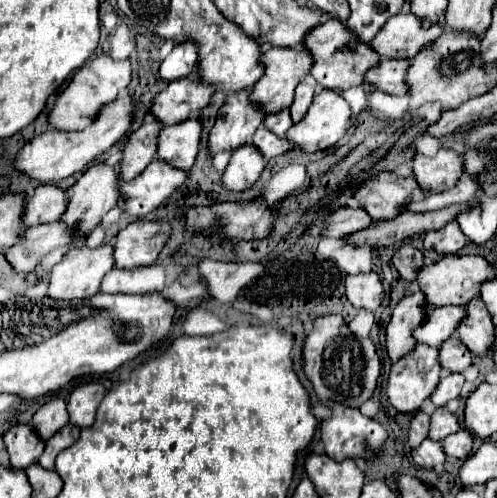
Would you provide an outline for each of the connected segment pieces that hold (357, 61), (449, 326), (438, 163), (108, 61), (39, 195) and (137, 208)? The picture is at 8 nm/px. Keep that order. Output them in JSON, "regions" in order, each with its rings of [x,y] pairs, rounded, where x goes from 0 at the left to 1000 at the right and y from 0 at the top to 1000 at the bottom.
{"regions":[[[[662,40],[638,56],[630,56],[618,76],[614,88],[622,100],[630,100],[630,141],[626,153],[638,161],[638,169],[646,177],[670,177],[670,181],[698,181],[706,173],[726,173],[734,145],[746,141],[751,133],[763,133],[767,112],[730,80],[722,80],[702,56],[698,48],[690,48],[686,40]]],[[[932,614],[867,618],[859,622],[847,655],[831,663],[831,679],[839,691],[883,699],[887,687],[895,687],[915,667],[915,659],[932,647],[932,639],[936,639]]],[[[887,297],[875,313],[831,313],[831,357],[859,386],[887,386],[903,373],[920,369],[920,357],[932,349],[932,317],[911,305]]],[[[207,108],[207,112],[195,112],[183,124],[167,129],[143,153],[143,165],[111,201],[111,217],[99,229],[107,257],[115,257],[115,261],[167,261],[187,241],[187,229],[195,229],[195,221],[203,221],[203,213],[211,213],[215,205],[231,201],[260,173],[260,165],[264,165],[264,120],[260,116],[231,120],[215,108]]],[[[87,369],[70,382],[50,414],[50,454],[115,446],[135,422],[135,382],[107,369]]],[[[308,321],[272,361],[243,373],[247,426],[288,438],[320,418],[348,386],[380,361],[376,341],[360,341],[332,321]]]]}

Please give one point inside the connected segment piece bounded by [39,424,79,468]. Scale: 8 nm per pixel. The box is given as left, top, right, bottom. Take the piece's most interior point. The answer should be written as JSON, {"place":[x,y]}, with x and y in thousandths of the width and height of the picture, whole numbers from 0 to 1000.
{"place":[135,876]}

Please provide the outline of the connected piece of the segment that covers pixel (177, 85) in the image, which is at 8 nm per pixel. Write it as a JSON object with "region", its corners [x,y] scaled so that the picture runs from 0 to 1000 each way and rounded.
{"region":[[[392,137],[376,157],[352,161],[348,169],[320,185],[316,197],[308,201],[304,225],[332,253],[368,245],[384,225],[400,225],[421,209],[425,193],[433,189],[429,173],[433,169],[412,173],[408,161],[400,157],[400,141]]]}

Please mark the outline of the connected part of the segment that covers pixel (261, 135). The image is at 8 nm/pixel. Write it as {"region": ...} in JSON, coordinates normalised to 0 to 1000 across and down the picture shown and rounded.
{"region":[[[521,253],[513,273],[509,273],[509,289],[525,301],[525,309],[541,321],[553,317],[577,301],[590,301],[594,293],[586,285],[577,285],[577,277],[557,277],[545,261],[537,261],[533,253]]]}

